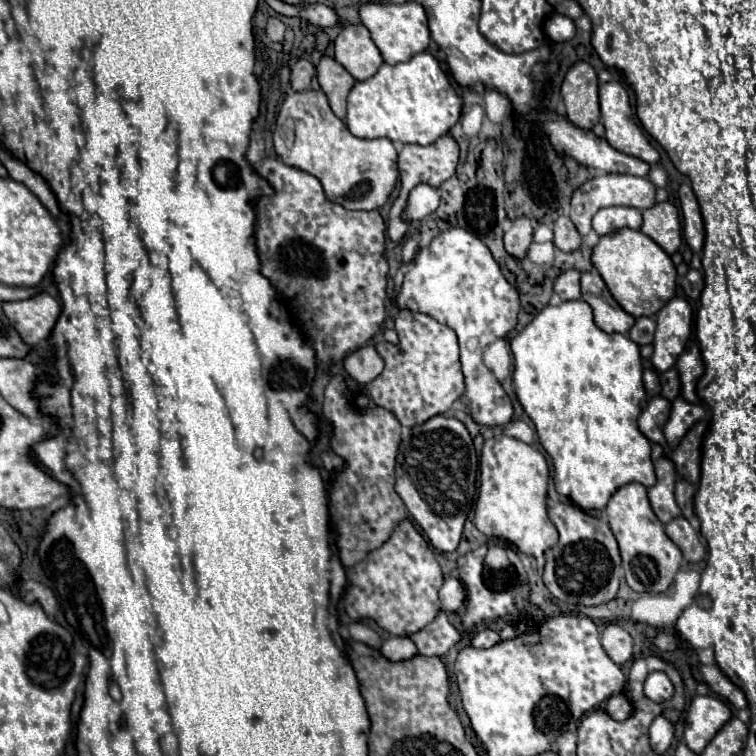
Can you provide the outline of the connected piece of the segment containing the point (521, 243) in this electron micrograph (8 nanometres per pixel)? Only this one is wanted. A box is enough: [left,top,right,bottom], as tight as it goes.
[503,216,533,260]

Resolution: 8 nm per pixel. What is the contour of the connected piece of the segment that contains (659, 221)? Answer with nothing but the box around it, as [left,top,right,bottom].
[641,202,681,254]

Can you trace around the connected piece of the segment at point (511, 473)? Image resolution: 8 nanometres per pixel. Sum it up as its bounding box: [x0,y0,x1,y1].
[473,434,559,556]

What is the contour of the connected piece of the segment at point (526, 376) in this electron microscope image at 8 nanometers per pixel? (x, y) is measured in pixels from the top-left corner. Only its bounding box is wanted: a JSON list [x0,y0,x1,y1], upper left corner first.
[511,300,657,510]

